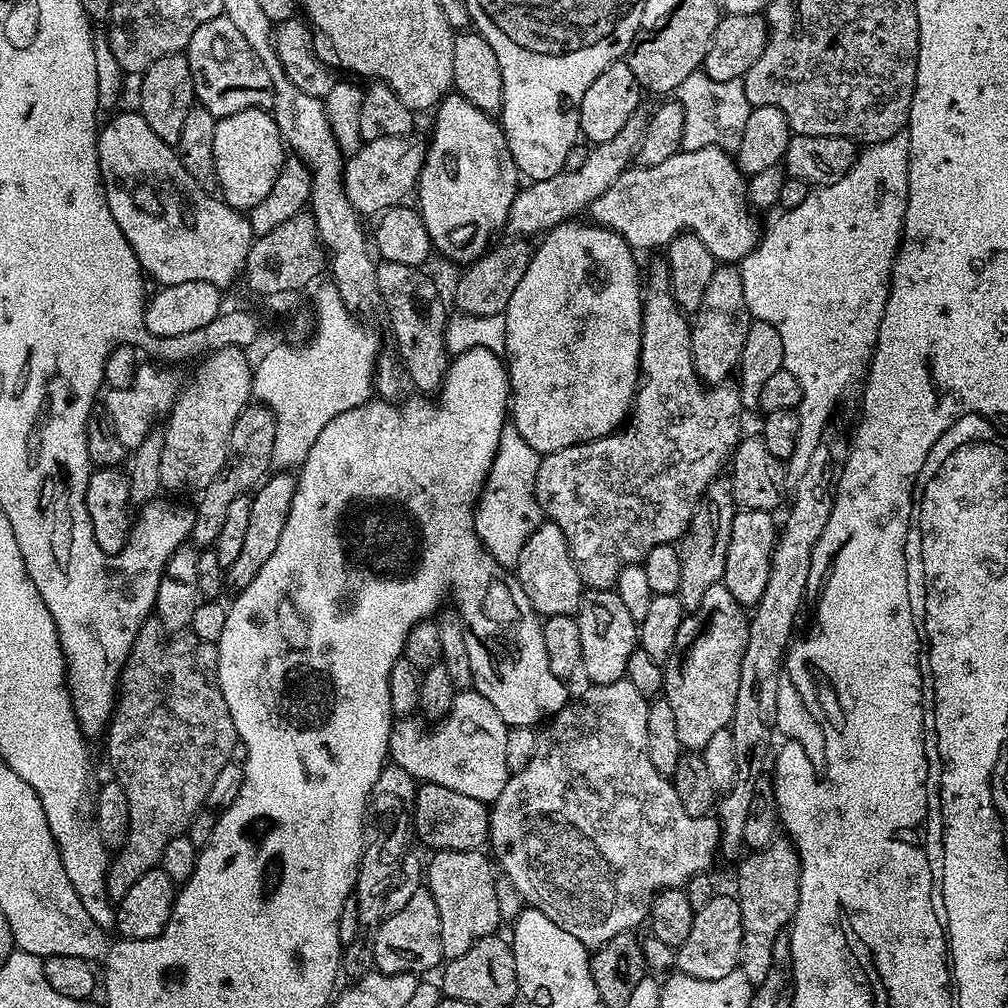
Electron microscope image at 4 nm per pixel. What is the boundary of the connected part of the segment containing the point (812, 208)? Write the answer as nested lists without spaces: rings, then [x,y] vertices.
[[[907,131],[894,134],[886,142],[869,144],[857,155],[856,161],[852,164],[852,169],[838,178],[838,182],[833,184],[821,184],[813,187],[808,193],[806,202],[801,202],[799,206],[794,206],[781,211],[780,217],[773,222],[769,228],[763,229],[760,242],[754,251],[739,261],[740,277],[742,278],[742,294],[746,294],[746,306],[748,313],[757,320],[765,320],[778,330],[778,335],[782,338],[782,350],[784,351],[784,368],[802,386],[802,402],[798,409],[798,442],[794,446],[794,454],[786,461],[786,472],[789,477],[801,476],[810,466],[810,458],[814,458],[814,450],[818,450],[818,442],[829,431],[828,419],[832,416],[832,411],[840,404],[840,399],[844,396],[844,391],[852,384],[852,379],[856,375],[865,371],[866,365],[872,359],[872,349],[876,346],[876,339],[880,333],[880,323],[882,314],[886,310],[888,301],[888,286],[892,278],[892,261],[896,259],[896,250],[900,246],[900,237],[904,230],[904,215],[906,214],[906,202],[908,201],[908,151],[910,142]]]

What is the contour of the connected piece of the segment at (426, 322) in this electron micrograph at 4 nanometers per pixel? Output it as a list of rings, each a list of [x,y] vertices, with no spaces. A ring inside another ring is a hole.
[[[389,260],[377,263],[376,281],[382,312],[388,315],[388,324],[392,327],[393,338],[396,339],[395,355],[407,379],[408,376],[412,379],[417,393],[439,393],[450,363],[450,353],[444,346],[444,332],[448,328],[450,312],[444,309],[439,286],[424,270],[414,266],[402,266],[402,262]]]

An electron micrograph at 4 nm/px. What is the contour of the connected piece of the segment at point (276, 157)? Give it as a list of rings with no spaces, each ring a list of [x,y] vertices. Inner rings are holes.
[[[262,108],[238,110],[238,114],[230,114],[217,119],[214,130],[214,166],[216,167],[216,183],[219,195],[224,203],[237,210],[250,210],[274,190],[274,182],[278,182],[278,174],[286,159],[286,145],[280,128],[272,117],[271,111]]]

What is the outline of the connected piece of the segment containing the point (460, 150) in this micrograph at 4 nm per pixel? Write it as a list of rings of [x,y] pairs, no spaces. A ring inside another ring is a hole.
[[[449,94],[436,105],[434,115],[436,125],[432,128],[432,141],[429,139],[426,144],[424,165],[414,196],[420,199],[418,211],[422,222],[426,222],[433,249],[457,260],[460,266],[467,266],[488,251],[493,243],[492,235],[507,225],[510,206],[522,187],[522,177],[508,150],[503,127],[489,113],[474,106],[474,102]]]

